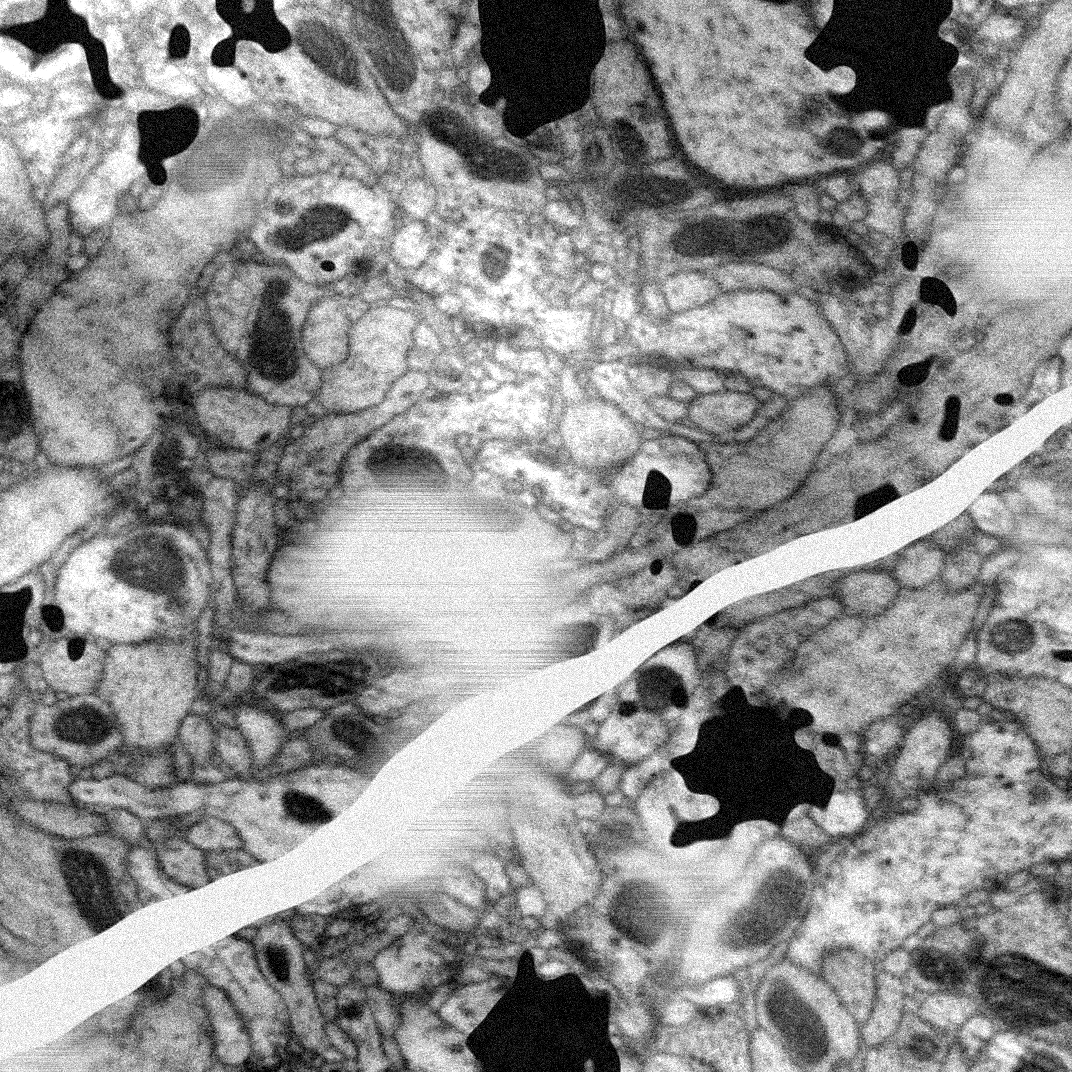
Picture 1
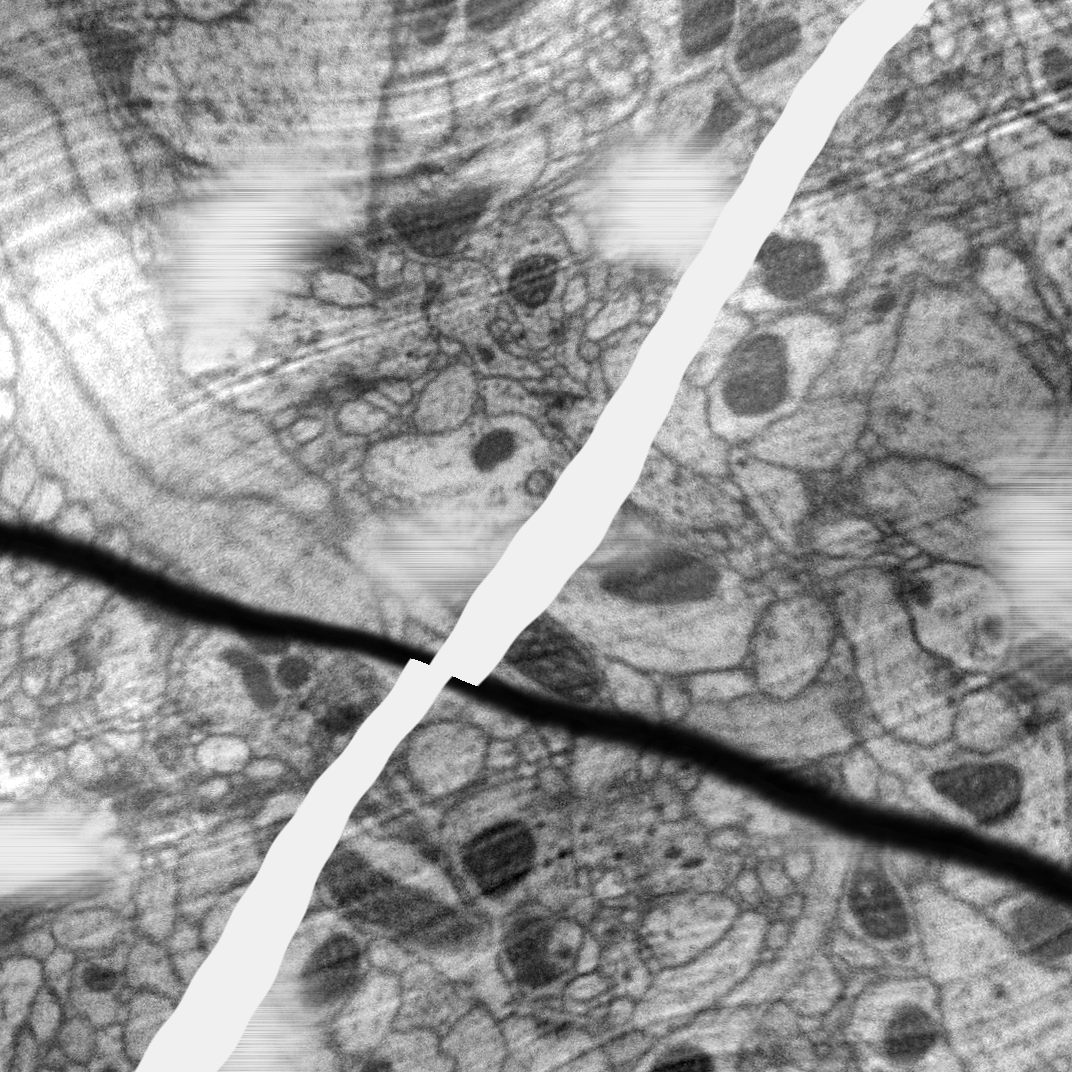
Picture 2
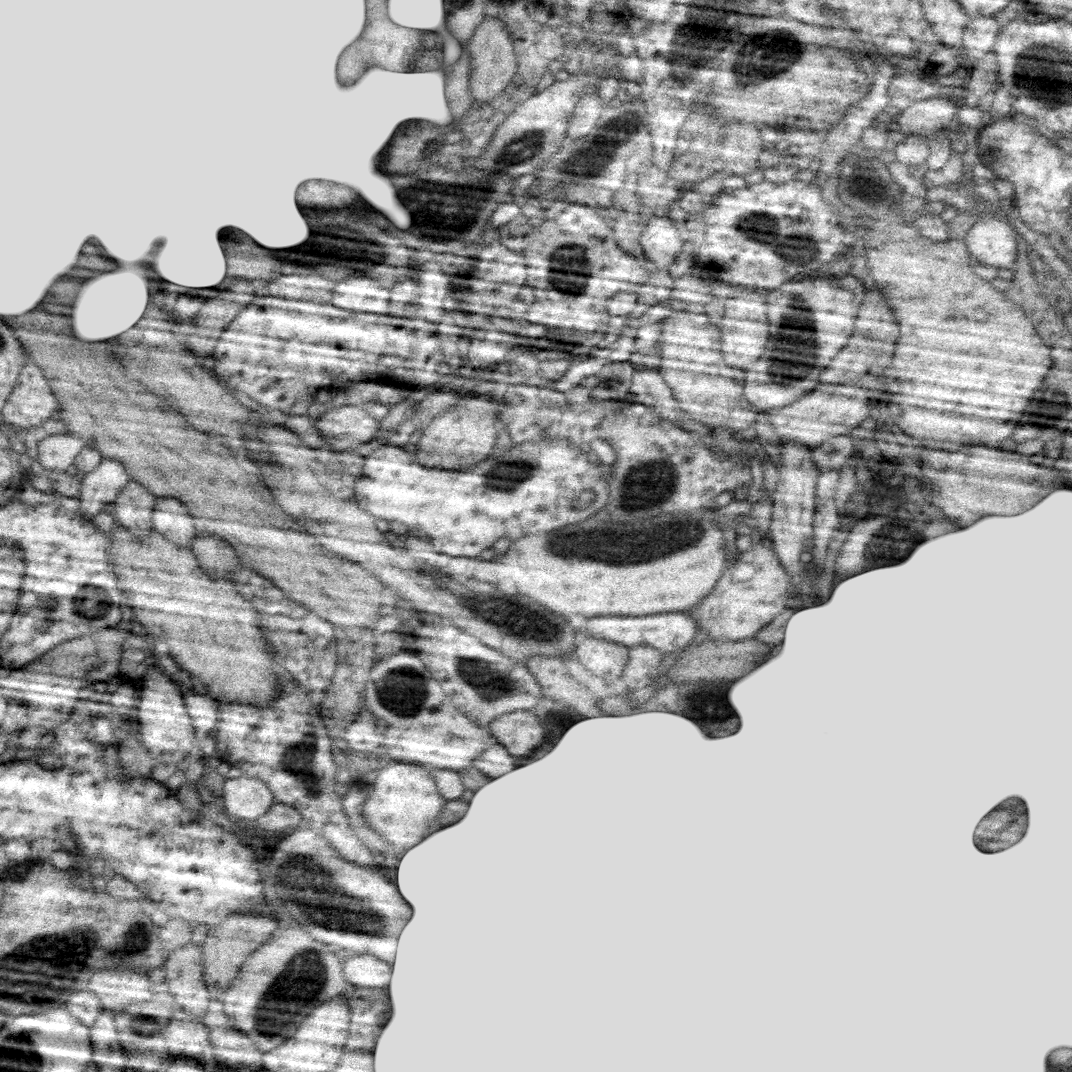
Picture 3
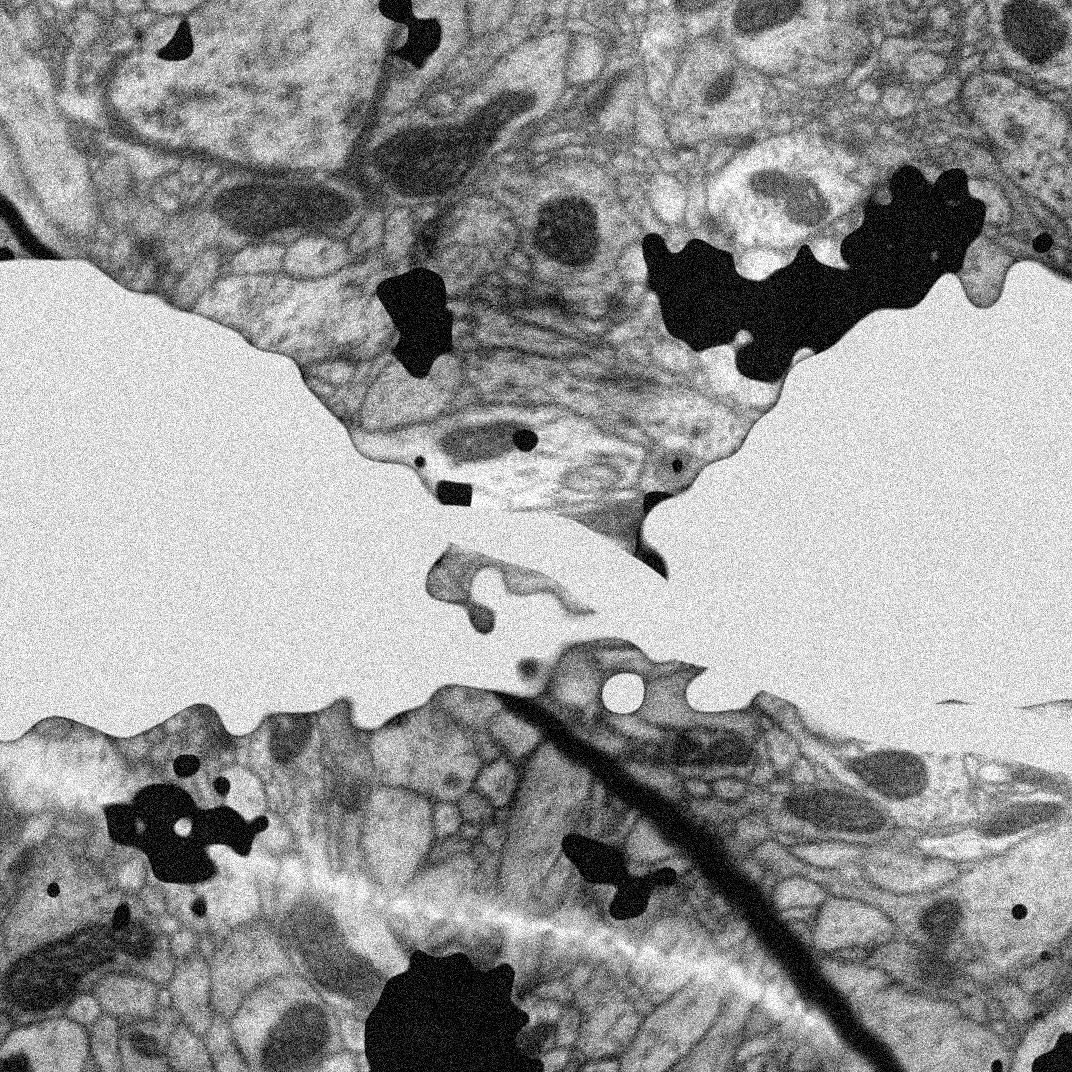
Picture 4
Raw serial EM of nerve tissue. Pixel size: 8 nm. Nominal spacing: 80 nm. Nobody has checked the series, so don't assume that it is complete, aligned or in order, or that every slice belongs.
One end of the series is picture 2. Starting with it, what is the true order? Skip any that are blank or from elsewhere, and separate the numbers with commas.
2, 4, 3, 1

